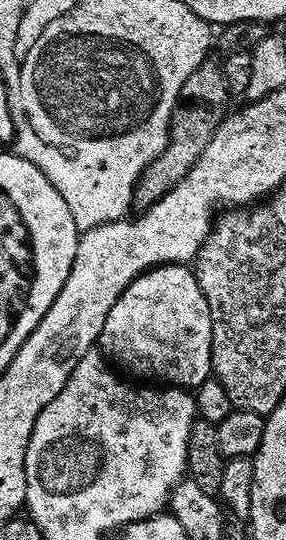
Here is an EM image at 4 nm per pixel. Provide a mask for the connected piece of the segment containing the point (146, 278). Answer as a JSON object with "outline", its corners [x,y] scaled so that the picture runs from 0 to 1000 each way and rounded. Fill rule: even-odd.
{"outline":[[[657,491],[552,493],[469,519],[371,587],[346,631],[409,670],[451,685],[717,685],[745,681],[745,594],[724,548],[696,533],[689,509]]]}

